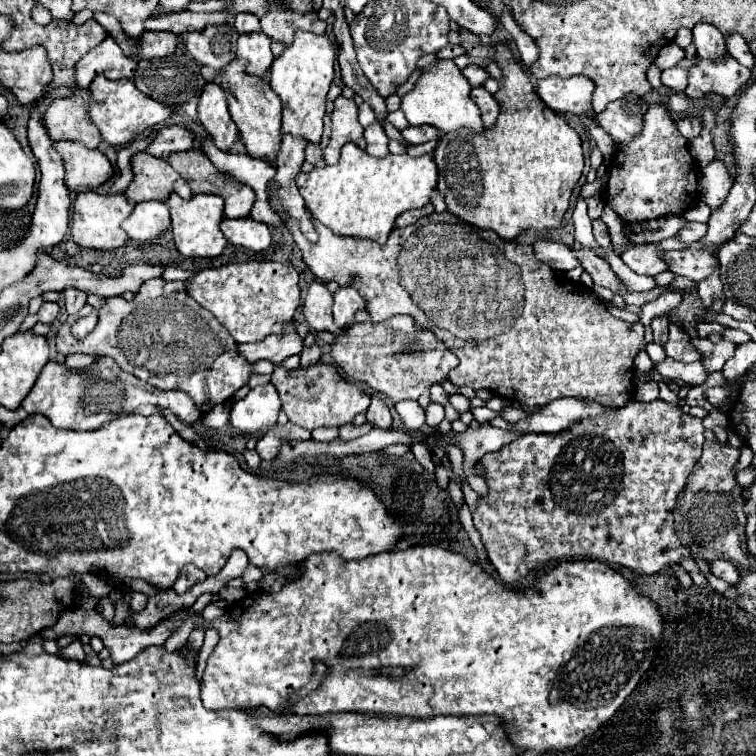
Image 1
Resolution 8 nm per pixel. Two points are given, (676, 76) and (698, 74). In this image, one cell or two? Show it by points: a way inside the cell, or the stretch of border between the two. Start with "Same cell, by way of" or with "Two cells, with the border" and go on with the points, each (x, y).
Two cells, with the border (683, 94), (688, 85), (689, 69), (696, 65), (697, 61)

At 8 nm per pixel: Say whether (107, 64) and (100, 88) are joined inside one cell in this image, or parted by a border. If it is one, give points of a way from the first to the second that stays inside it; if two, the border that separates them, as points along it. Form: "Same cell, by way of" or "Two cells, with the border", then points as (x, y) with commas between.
Two cells, with the border (88, 90), (89, 85), (93, 82), (93, 79), (100, 74), (103, 74), (104, 76), (106, 76), (107, 79), (110, 80), (132, 78)

